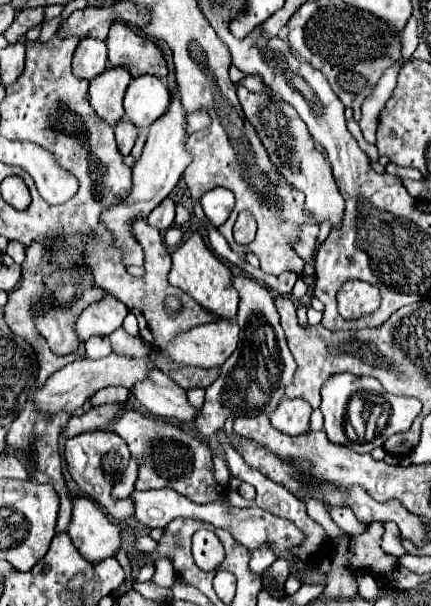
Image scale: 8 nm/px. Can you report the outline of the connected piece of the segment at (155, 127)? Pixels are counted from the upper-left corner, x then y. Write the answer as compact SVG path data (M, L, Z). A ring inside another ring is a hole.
M175 86L175 88L171 88L171 104L169 104L167 112L149 126L149 136L147 136L147 144L143 148L143 154L137 160L137 164L133 166L131 194L127 196L125 202L115 204L115 206L111 206L109 210L103 212L105 226L115 234L117 246L125 250L123 261L127 267L143 266L143 250L141 250L139 244L135 244L127 224L135 216L147 216L177 186L179 178L183 176L183 170L191 164L191 154L187 150L187 138L189 138L189 134L187 134L187 112L181 104L179 86Z

